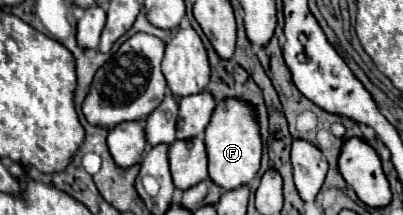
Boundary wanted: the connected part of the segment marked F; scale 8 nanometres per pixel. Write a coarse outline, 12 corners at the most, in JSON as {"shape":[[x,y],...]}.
{"shape":[[217,103],[205,129],[209,179],[223,191],[259,171],[255,115]]}

